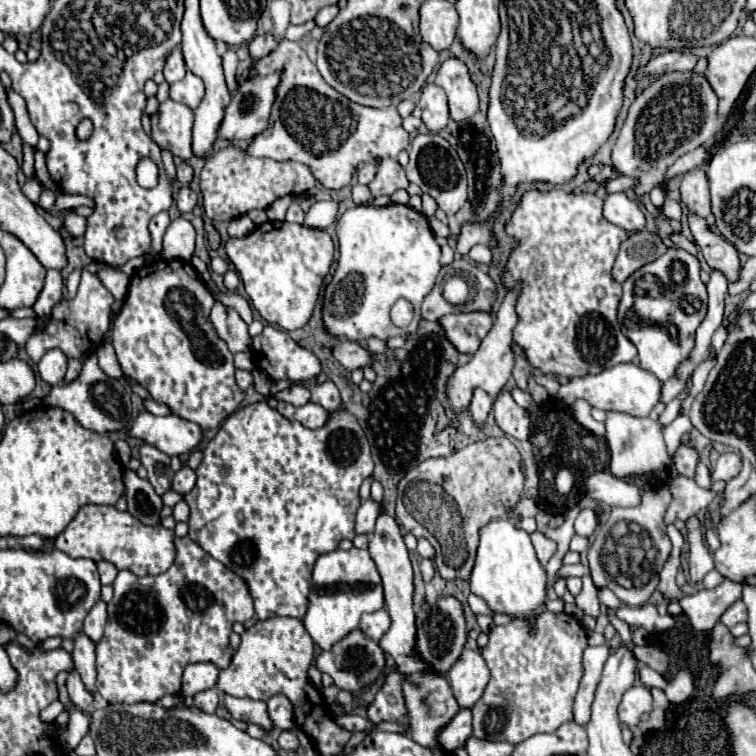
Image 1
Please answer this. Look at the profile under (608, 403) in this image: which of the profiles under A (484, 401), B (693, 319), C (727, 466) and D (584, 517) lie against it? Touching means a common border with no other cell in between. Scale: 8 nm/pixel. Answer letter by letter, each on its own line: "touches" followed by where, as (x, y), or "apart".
A: apart
B: touches (650, 371)
C: apart
D: apart

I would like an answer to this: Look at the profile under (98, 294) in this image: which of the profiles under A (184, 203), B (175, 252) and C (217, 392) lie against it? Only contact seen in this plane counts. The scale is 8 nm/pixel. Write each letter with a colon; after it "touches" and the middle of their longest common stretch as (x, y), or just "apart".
A: apart
B: apart
C: touches (111, 321)

